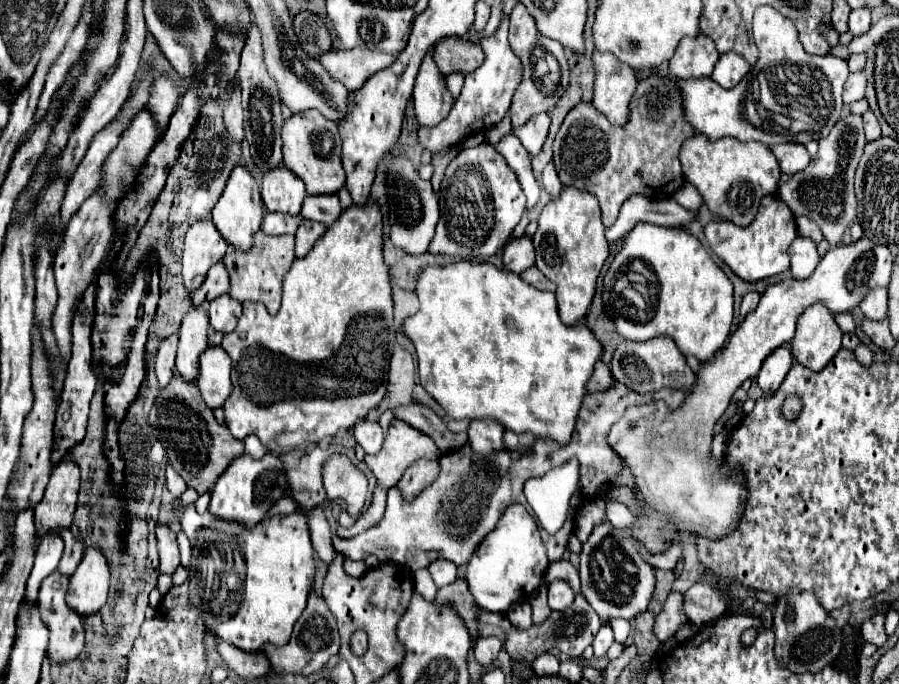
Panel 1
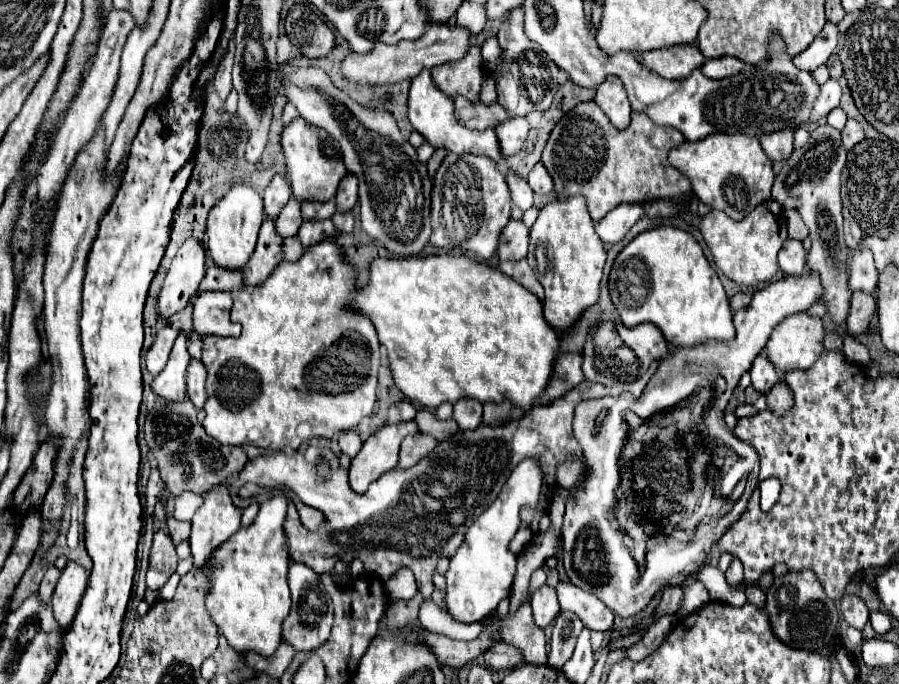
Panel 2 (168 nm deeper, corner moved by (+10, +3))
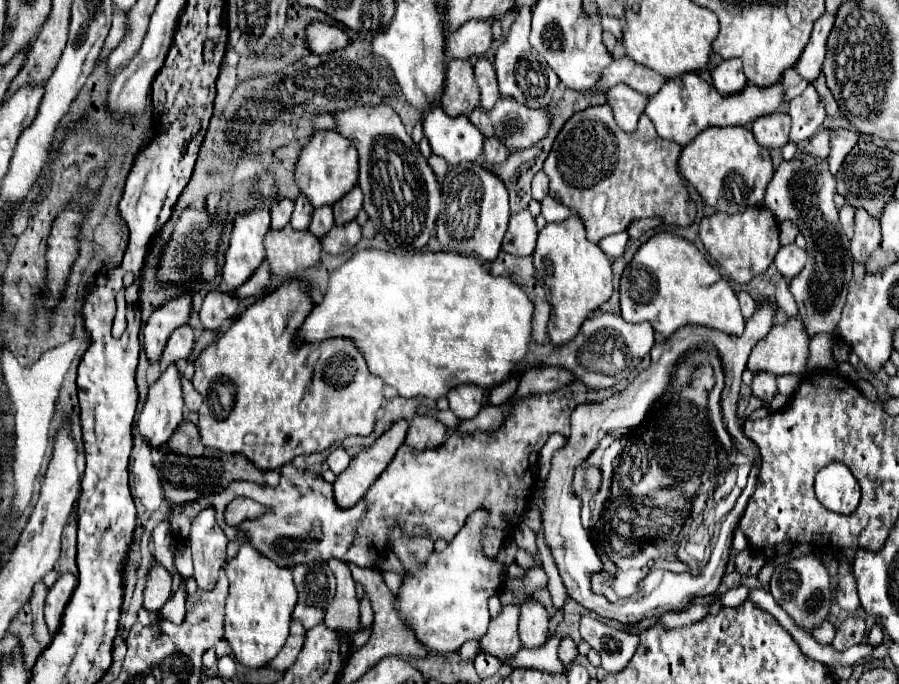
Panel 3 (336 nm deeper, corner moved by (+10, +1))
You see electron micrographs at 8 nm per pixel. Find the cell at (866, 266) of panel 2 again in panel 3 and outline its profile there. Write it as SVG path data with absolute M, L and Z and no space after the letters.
M859 208L855 210L855 236L851 240L851 254L855 258L855 262L859 264L867 264L867 260L871 258L871 252L879 246L879 220L873 218L867 210Z

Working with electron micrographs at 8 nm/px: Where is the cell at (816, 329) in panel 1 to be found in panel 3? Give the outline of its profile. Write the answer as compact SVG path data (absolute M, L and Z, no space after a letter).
M799 316L795 318L787 318L779 324L775 324L775 328L757 344L757 348L753 348L747 368L751 372L771 372L775 376L779 374L805 374L807 372L807 362L809 362L809 344L811 344L811 336L805 332L805 324Z

